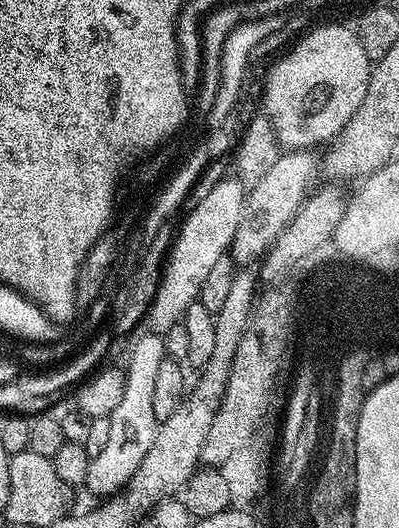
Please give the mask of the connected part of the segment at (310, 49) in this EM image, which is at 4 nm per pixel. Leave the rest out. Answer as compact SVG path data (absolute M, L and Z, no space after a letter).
M336 22L306 30L285 53L274 67L272 64L268 68L264 82L263 111L273 122L277 142L289 151L328 144L363 105L371 60L356 30L350 26L342 31Z

